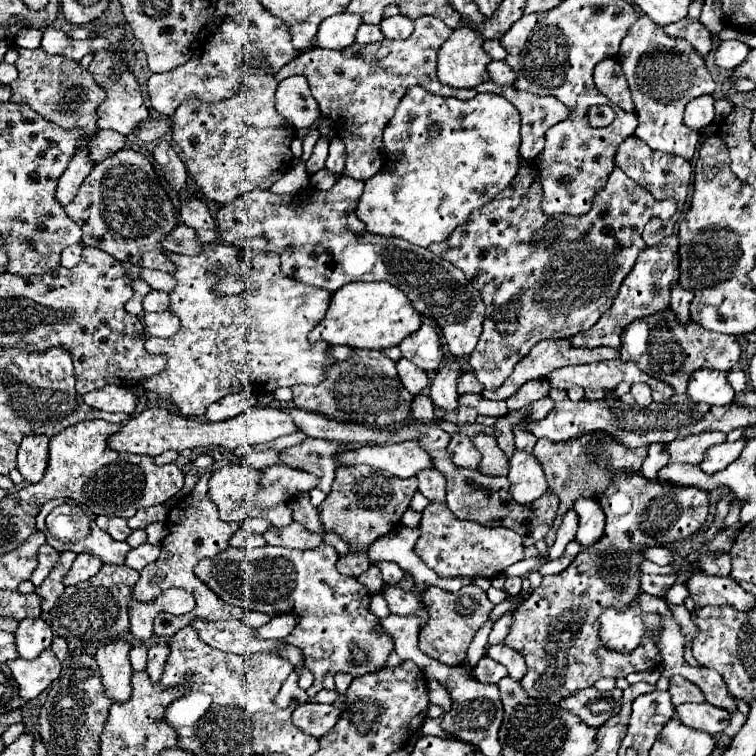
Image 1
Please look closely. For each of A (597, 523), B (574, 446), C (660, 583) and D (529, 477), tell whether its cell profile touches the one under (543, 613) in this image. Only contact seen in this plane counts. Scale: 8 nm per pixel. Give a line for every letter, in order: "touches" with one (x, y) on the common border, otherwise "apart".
A: touches (604, 525)
B: touches (608, 477)
C: touches (640, 582)
D: apart

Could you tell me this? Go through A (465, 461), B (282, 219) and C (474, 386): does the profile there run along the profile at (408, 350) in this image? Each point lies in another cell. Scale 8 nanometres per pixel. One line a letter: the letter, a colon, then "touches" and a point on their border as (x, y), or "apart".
A: apart
B: touches (441, 338)
C: apart

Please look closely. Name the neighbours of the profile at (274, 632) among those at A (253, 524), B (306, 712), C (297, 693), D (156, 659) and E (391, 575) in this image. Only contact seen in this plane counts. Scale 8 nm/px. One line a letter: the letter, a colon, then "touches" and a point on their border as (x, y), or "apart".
A: apart
B: apart
C: apart
D: apart
E: apart

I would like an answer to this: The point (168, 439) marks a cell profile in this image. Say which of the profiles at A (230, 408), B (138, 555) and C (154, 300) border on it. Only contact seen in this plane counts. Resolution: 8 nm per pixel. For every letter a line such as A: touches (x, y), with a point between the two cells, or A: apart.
A: touches (230, 417)
B: apart
C: apart

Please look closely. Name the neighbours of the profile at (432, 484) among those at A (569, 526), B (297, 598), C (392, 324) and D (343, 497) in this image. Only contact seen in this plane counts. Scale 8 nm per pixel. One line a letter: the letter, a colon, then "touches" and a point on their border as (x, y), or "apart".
A: apart
B: apart
C: apart
D: touches (418, 482)

